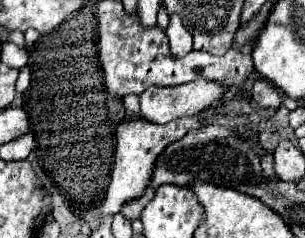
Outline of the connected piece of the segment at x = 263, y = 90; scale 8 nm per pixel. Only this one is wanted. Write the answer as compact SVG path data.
M263 78L261 80L255 80L253 90L251 90L251 96L263 108L269 108L269 106L279 108L281 106L281 98L279 98L277 90L267 80L263 80Z

